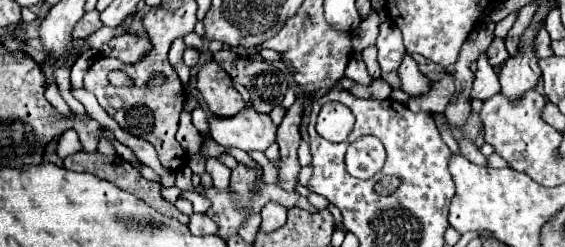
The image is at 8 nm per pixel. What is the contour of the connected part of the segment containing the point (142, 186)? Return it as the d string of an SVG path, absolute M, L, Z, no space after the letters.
M76 152L64 160L64 168L74 170L74 172L90 172L102 180L108 180L116 184L118 188L132 192L152 208L164 212L170 218L176 218L184 224L188 224L188 216L178 212L174 204L164 202L160 196L160 184L146 180L132 164L122 160L120 156L102 156L98 152L86 154L86 152Z

